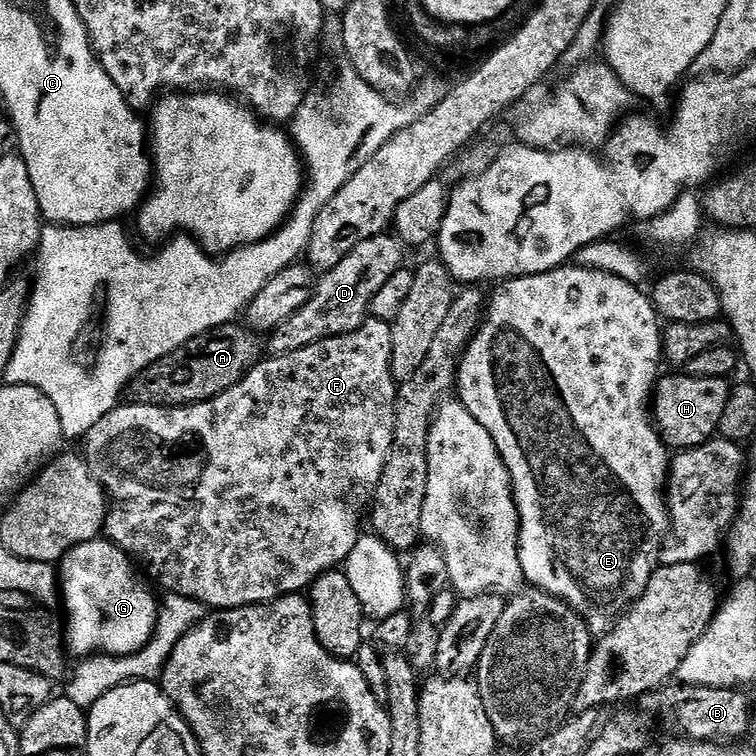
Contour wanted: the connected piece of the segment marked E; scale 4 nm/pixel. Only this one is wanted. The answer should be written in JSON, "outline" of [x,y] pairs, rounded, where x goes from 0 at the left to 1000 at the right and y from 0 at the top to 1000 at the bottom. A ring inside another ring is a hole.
{"outline":[[[761,347],[717,362],[684,365],[665,372],[657,381],[661,382],[644,398],[635,434],[608,476],[606,526],[616,542],[622,542],[622,548],[627,548],[638,563],[643,563],[643,574],[653,579],[653,590],[677,634],[677,652],[683,655],[683,673],[688,681],[688,747],[694,769],[702,776],[726,783],[737,794],[755,796],[770,811],[774,821],[813,821],[854,780],[869,750],[876,721],[886,704],[881,665],[886,594],[869,571],[860,544],[862,520],[868,504],[876,496],[873,481],[878,476],[878,442],[873,417],[858,388],[853,382],[851,386],[851,380],[790,354],[772,354]]]}

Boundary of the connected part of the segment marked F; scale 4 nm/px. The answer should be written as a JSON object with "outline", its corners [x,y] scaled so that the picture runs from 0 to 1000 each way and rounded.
{"outline":[[[488,421],[478,434],[463,442],[438,444],[426,452],[399,458],[399,463],[389,463],[377,471],[361,470],[345,475],[339,485],[324,495],[320,505],[266,534],[249,534],[243,540],[210,540],[173,532],[160,533],[146,548],[140,548],[135,558],[123,563],[108,582],[108,602],[116,611],[116,619],[148,660],[143,683],[138,688],[136,708],[155,720],[176,742],[184,743],[189,761],[202,774],[213,772],[218,784],[259,794],[275,807],[356,799],[369,788],[385,788],[411,779],[419,762],[454,747],[468,726],[479,708],[476,687],[480,683],[483,687],[484,673],[491,668],[492,656],[505,632],[505,622],[521,585],[526,508],[519,500],[517,472],[517,427]]]}

